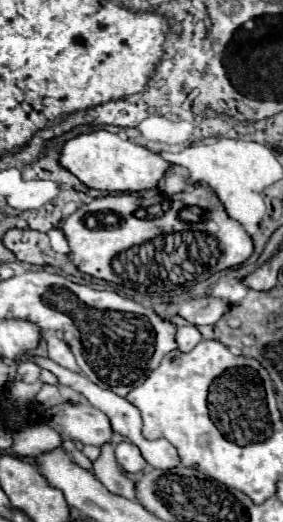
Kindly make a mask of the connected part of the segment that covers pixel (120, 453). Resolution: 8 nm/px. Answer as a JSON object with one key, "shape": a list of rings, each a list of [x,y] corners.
{"shape":[[[122,441],[120,445],[116,445],[116,457],[118,457],[118,465],[128,473],[138,473],[144,471],[146,467],[140,449],[130,441]]]}

